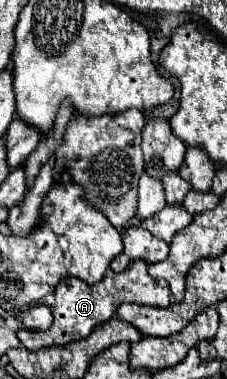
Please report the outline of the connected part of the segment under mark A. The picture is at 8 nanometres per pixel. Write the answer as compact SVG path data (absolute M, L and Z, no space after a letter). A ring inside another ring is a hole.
M134 260L128 264L124 272L106 272L104 278L96 284L86 284L78 278L62 278L54 290L54 324L44 330L18 330L20 342L28 350L38 350L46 346L66 346L74 338L86 338L90 330L94 330L98 324L110 320L116 314L116 308L124 302L136 302L146 306L170 306L170 286L166 286L166 280L154 280L148 274L148 264L142 260Z

